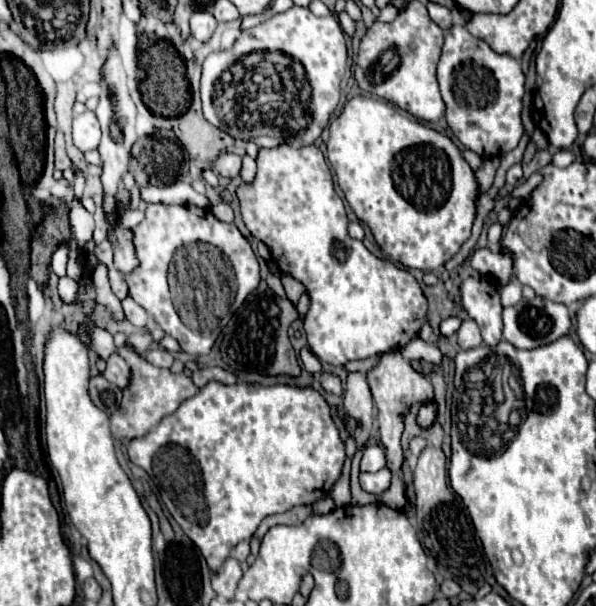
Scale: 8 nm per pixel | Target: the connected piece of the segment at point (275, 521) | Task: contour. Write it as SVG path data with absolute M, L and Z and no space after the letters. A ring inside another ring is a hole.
M303 505L303 507L293 507L285 513L279 513L279 515L269 515L261 521L259 529L255 531L255 535L251 537L251 553L257 555L259 551L259 545L261 545L261 539L263 535L273 527L273 525L301 525L309 515L311 515L311 507L309 505Z

